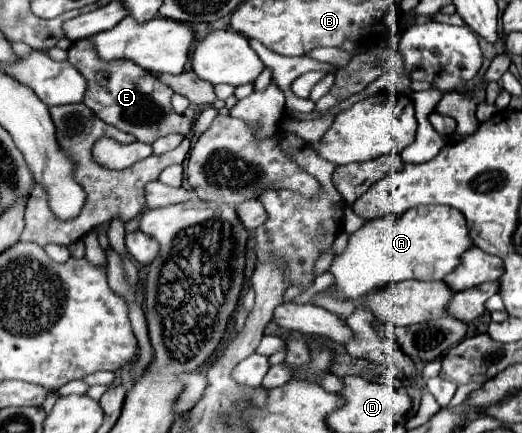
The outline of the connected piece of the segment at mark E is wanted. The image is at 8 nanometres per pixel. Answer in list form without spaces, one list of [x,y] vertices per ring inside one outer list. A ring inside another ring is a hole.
[[[88,38],[78,40],[68,48],[68,62],[90,82],[84,104],[106,124],[134,134],[144,144],[152,144],[154,140],[168,134],[190,134],[192,120],[188,116],[178,116],[172,110],[170,98],[174,92],[138,64],[130,60],[100,60],[94,44]]]

